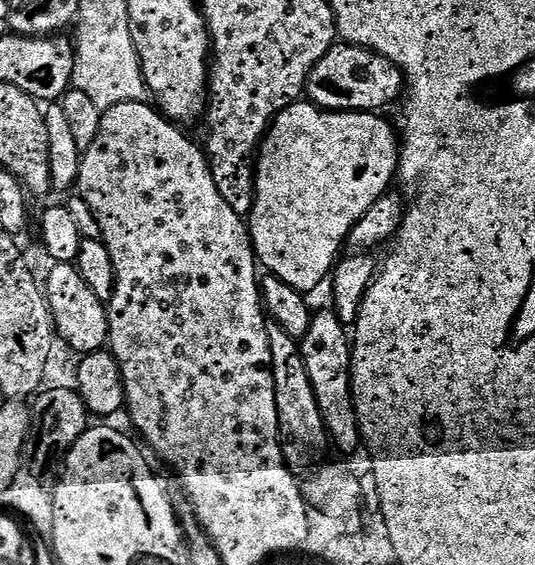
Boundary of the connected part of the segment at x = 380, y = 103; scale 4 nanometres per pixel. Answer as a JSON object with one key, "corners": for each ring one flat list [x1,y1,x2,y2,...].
{"corners":[[341,42,328,51,312,70,308,79,306,95,309,102,324,110,330,111,371,111,373,113,383,112,383,107,388,107,396,98,403,96,406,91,406,80,399,64,372,51,369,47,356,47,352,43]]}

